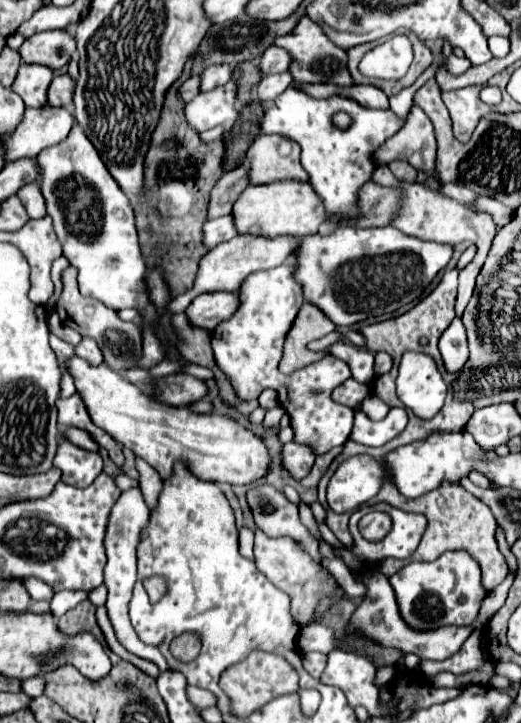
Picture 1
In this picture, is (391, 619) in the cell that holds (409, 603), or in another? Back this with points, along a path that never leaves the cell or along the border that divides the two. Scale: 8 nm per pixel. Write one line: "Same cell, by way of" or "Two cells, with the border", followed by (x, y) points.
Two cells, with the border (390, 584), (394, 590), (399, 612), (402, 614), (403, 620), (411, 628), (421, 630)

